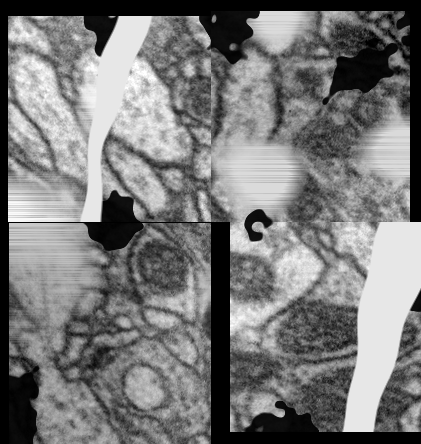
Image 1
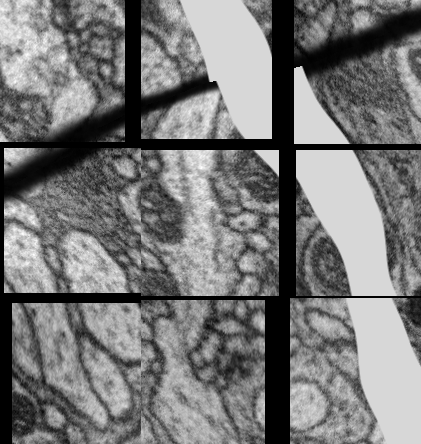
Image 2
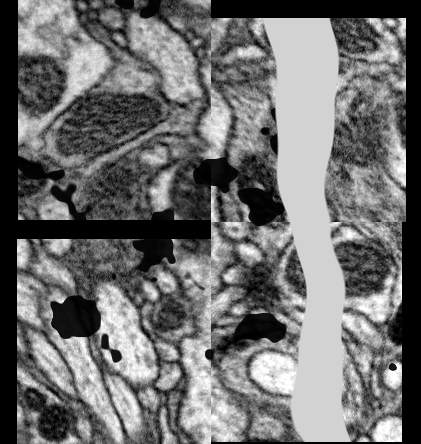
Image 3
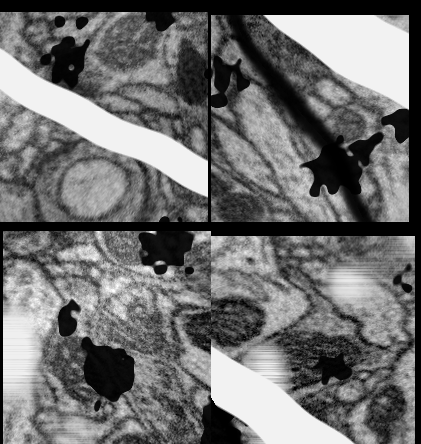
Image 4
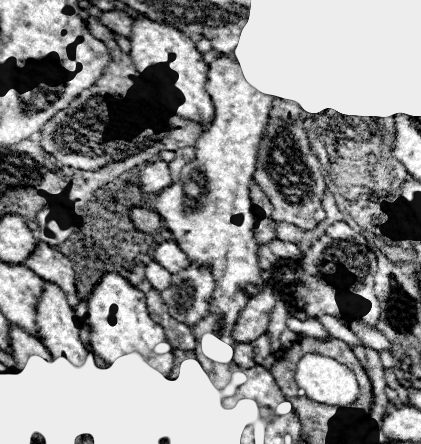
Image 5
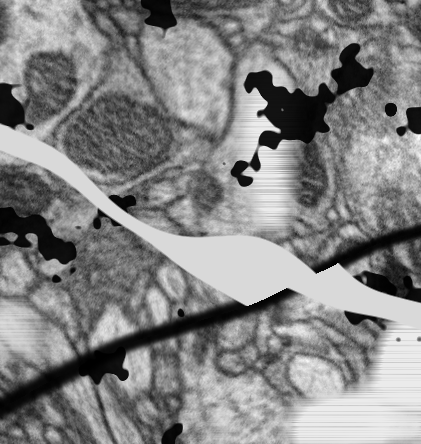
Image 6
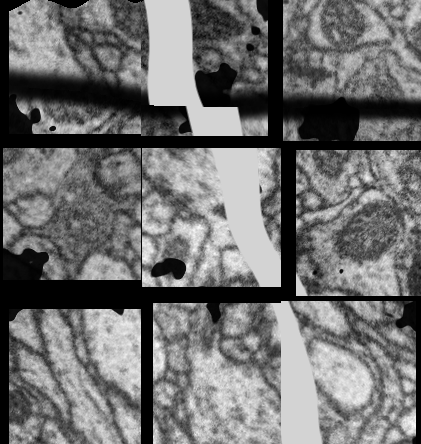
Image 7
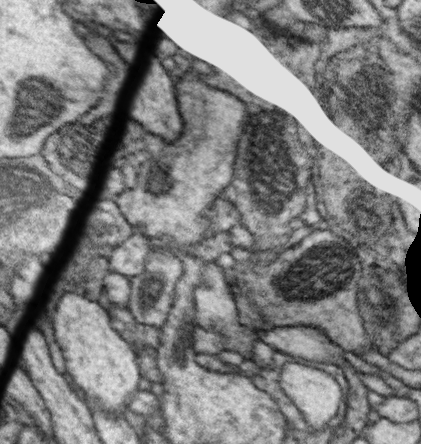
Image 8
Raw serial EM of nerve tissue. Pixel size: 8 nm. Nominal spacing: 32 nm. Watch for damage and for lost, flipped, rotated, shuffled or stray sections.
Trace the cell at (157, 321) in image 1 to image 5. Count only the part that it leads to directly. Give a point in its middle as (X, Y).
(377, 340)

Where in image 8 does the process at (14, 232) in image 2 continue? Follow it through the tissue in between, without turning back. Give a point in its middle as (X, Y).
(75, 428)

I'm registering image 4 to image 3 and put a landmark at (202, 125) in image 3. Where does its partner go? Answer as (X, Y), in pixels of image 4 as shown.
(400, 361)

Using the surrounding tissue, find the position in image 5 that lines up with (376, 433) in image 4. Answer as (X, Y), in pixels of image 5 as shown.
(188, 223)

